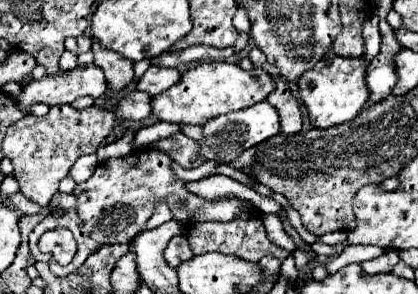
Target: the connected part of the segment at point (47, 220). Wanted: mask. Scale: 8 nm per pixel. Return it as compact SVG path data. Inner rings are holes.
M136 149L132 155L124 159L108 159L106 163L98 165L94 175L88 181L76 183L72 195L76 197L76 205L72 209L61 209L62 215L55 218L47 215L30 233L30 253L36 261L45 261L50 265L50 271L58 277L64 277L72 271L76 271L90 253L98 251L102 245L114 245L114 243L132 243L136 235L140 235L146 227L146 219L154 213L154 203L158 199L166 199L170 211L180 223L188 223L190 219L202 221L202 219L214 219L214 221L230 221L240 211L240 199L228 195L222 201L206 201L198 195L192 195L188 189L184 189L184 181L180 181L176 175L172 175L170 169L172 161L166 153L156 149ZM54 227L68 227L74 231L74 239L78 243L78 253L74 261L66 267L60 267L49 254L43 254L38 249L38 239L42 233L54 229Z

